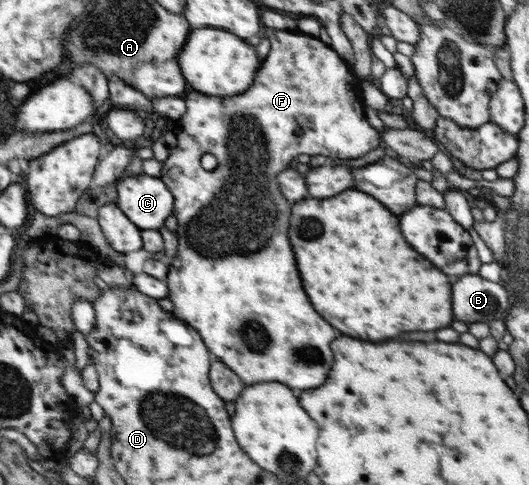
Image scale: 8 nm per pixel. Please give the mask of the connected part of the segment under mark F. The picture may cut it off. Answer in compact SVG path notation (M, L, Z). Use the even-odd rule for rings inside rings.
M271 28L264 30L264 34L268 38L270 52L264 58L264 66L260 66L250 90L228 98L228 102L222 102L222 98L208 98L198 92L190 92L183 100L186 112L178 119L178 144L170 158L163 162L160 175L175 195L179 228L176 233L180 244L166 282L175 316L198 332L213 359L224 362L228 370L236 370L236 374L240 374L240 382L280 382L292 386L292 390L308 390L327 380L326 372L332 364L328 344L334 340L336 330L312 310L306 294L302 292L294 256L286 238L290 208L278 194L274 176L288 166L292 156L320 154L328 158L360 158L378 148L380 138L378 132L366 122L360 106L358 78L350 76L348 66L334 50L316 37ZM204 154L212 154L216 158L214 169L208 170L208 166L204 166ZM258 252L262 254L264 268L256 274L238 274L238 278L242 278L240 282L230 282L236 274L210 274L212 266L196 266L198 256L214 260L222 256L248 256Z

